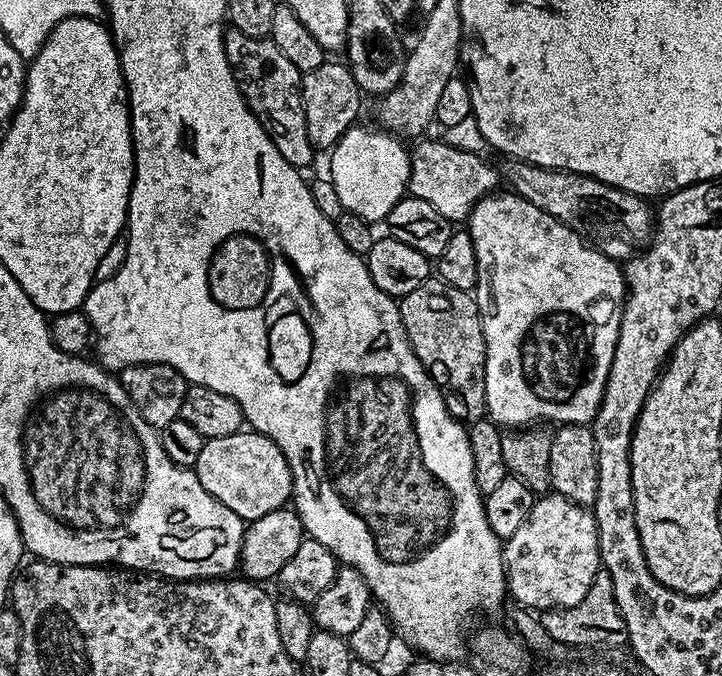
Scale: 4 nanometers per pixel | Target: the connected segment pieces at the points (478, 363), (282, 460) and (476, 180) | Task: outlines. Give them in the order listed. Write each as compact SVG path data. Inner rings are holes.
M429 278L422 282L422 286L418 286L418 290L410 290L410 294L399 297L398 303L410 346L414 354L418 354L422 366L432 375L433 382L440 387L450 414L461 422L485 419L486 338L482 334L482 322L475 295L458 290L458 286L450 286L445 280Z
M241 430L226 438L205 440L194 471L204 489L245 522L262 518L292 500L291 466L280 447L261 432Z
M440 138L428 139L421 139L416 144L417 148L411 149L412 173L408 179L407 191L422 198L422 202L430 202L430 206L434 206L442 218L453 222L467 221L475 204L493 191L492 168L484 161L483 155L456 149Z

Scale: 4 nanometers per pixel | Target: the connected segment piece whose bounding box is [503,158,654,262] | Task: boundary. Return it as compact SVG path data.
M511 158L505 159L503 162L505 163L504 176L509 180L510 183L513 184L509 185L511 185L511 187L514 189L517 196L526 198L526 202L534 202L534 206L538 206L538 210L546 210L546 214L550 214L554 218L558 218L566 226L570 226L579 234L579 236L584 237L584 239L587 240L592 247L597 248L597 250L599 250L603 256L609 256L609 258L617 262L627 262L631 260L637 252L643 252L644 249L652 243L652 237L654 235L654 212L653 209L648 209L649 201L645 199L645 197L635 196L635 194L632 192L627 192L621 188L610 186L606 182L594 179L593 176L583 176L577 172L566 172L563 168L543 168L537 164L526 162L525 160L513 160Z

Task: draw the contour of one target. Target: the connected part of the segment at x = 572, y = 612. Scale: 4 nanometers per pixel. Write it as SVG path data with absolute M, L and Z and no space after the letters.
M602 570L594 578L590 590L586 590L586 598L578 602L578 606L544 610L539 613L538 619L542 630L546 630L546 634L550 634L550 638L554 638L554 642L565 649L616 648L628 639L626 622L622 622L622 614L614 598L614 582L610 582L610 574Z

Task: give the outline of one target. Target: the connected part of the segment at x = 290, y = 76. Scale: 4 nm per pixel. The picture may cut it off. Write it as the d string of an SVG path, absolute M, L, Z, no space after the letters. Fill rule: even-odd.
M228 30L224 34L224 49L245 102L278 146L282 158L296 167L306 167L315 158L316 152L312 149L314 141L306 126L306 110L300 93L302 73L270 38Z

